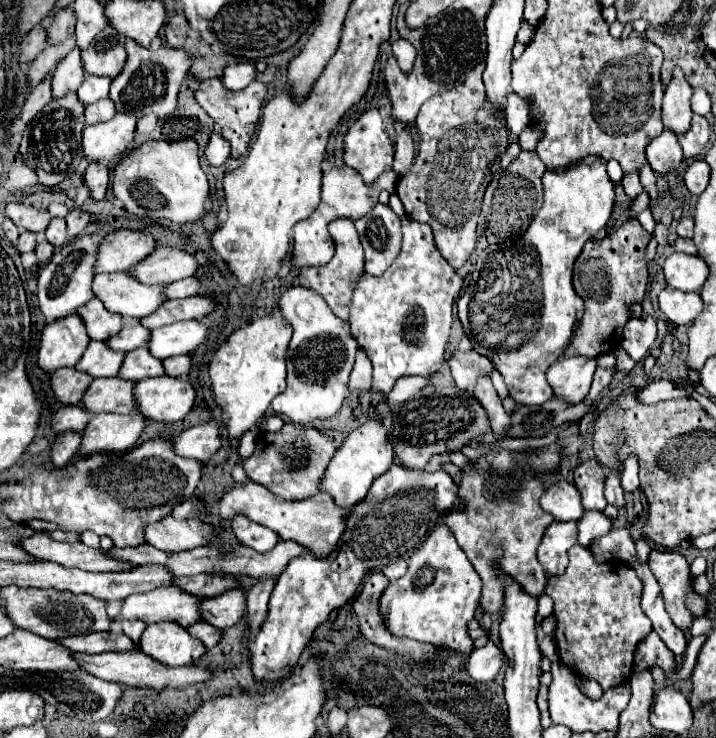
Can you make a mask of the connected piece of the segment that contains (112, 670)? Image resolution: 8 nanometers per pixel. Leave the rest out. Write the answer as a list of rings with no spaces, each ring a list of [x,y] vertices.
[[[132,650],[132,652],[102,652],[102,654],[74,654],[78,666],[100,678],[106,682],[118,682],[124,686],[136,686],[136,688],[154,688],[154,690],[164,690],[164,688],[186,688],[192,684],[200,684],[206,682],[210,678],[210,670],[202,668],[202,666],[178,666],[178,668],[170,668],[164,664],[158,664],[156,660],[148,658],[144,652],[140,650]]]

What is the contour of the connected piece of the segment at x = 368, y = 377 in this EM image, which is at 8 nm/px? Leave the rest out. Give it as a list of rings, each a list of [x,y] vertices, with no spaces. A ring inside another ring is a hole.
[[[358,350],[354,370],[350,374],[350,388],[356,392],[366,392],[372,386],[372,364],[366,358],[364,350]]]

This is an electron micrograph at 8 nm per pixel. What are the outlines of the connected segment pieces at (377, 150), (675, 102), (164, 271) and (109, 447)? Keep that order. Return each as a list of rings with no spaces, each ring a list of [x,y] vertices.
[[[376,108],[366,110],[344,136],[344,164],[360,172],[364,184],[372,184],[382,172],[392,170],[394,146],[382,128]]]
[[[676,68],[664,92],[664,104],[662,104],[664,128],[672,130],[674,134],[684,134],[690,128],[692,120],[690,98],[692,98],[692,86],[684,78],[684,72]]]
[[[158,248],[140,264],[132,266],[128,274],[144,284],[172,284],[176,280],[194,276],[196,258],[180,248]]]
[[[138,412],[128,416],[120,414],[94,414],[88,426],[82,430],[80,456],[94,452],[126,452],[142,434],[146,422]]]

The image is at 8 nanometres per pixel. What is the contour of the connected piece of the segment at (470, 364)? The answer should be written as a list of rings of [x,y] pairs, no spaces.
[[[474,350],[454,352],[454,356],[450,358],[450,368],[456,380],[456,386],[460,390],[472,390],[480,376],[492,374],[492,362]]]

